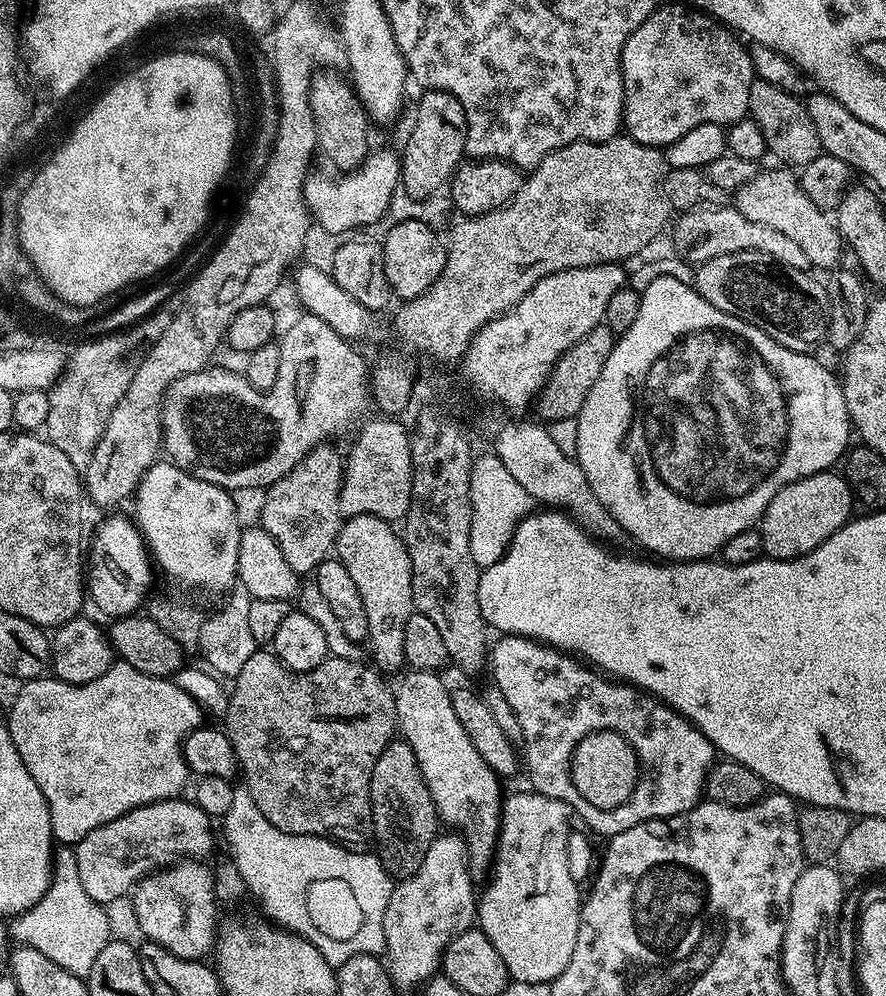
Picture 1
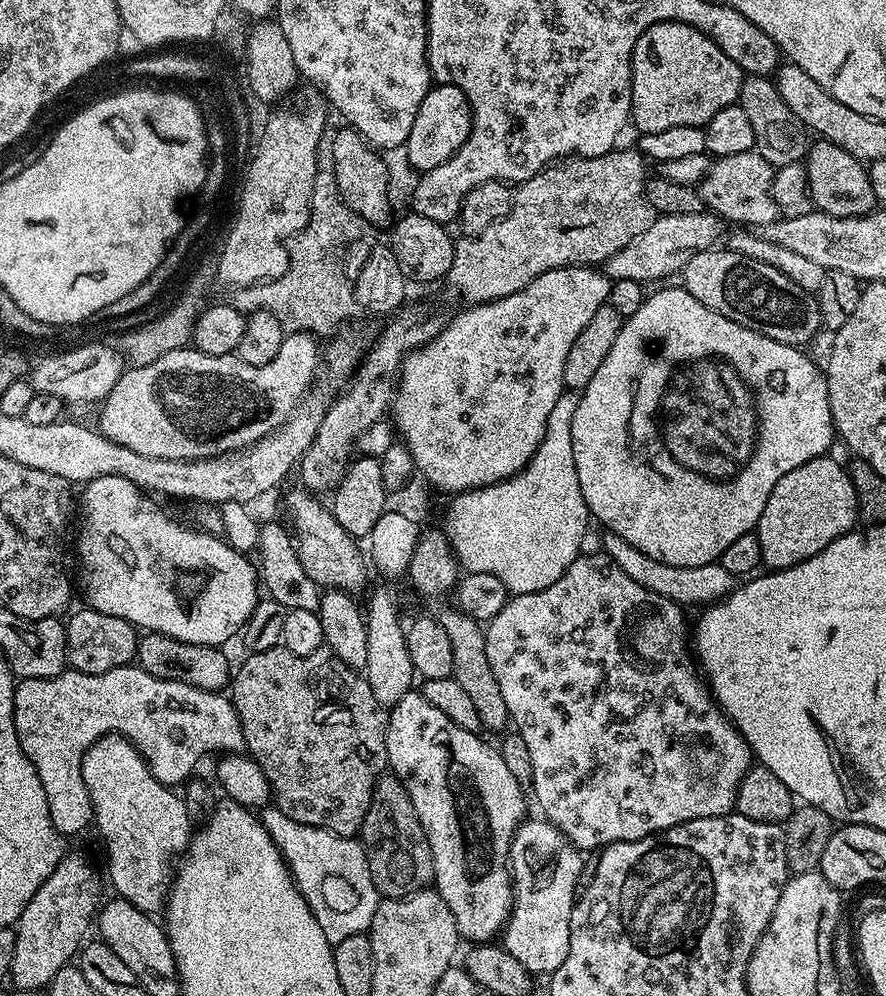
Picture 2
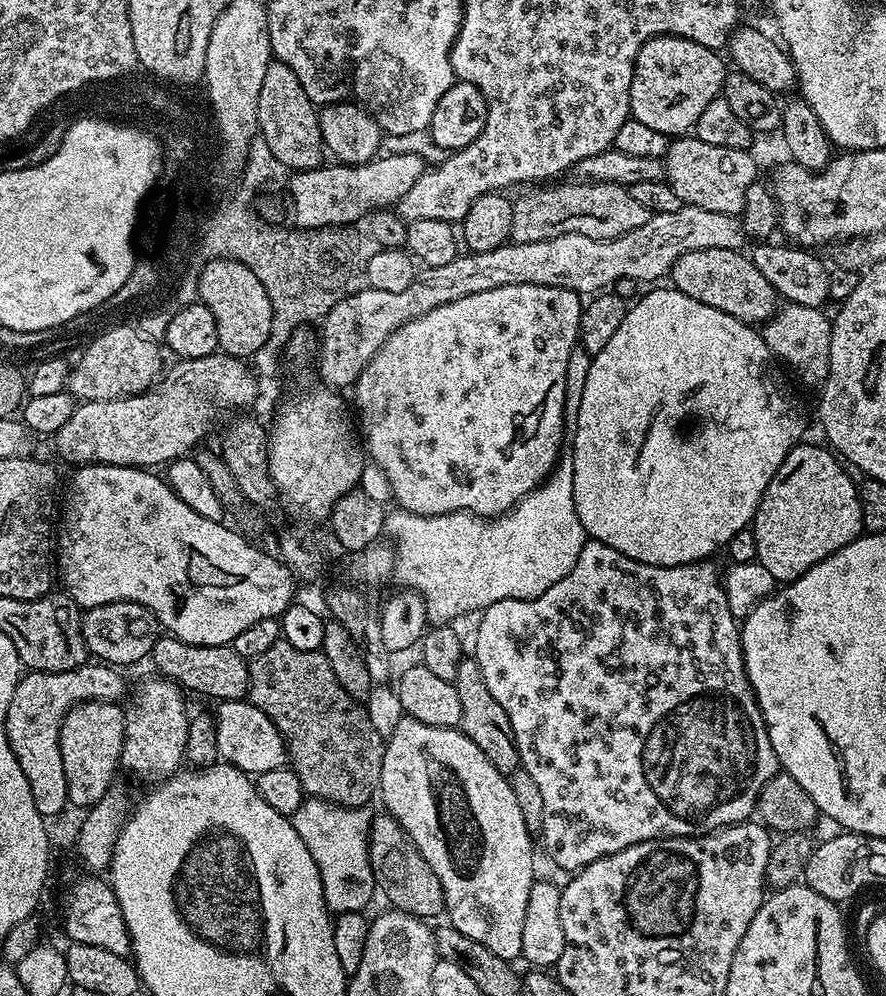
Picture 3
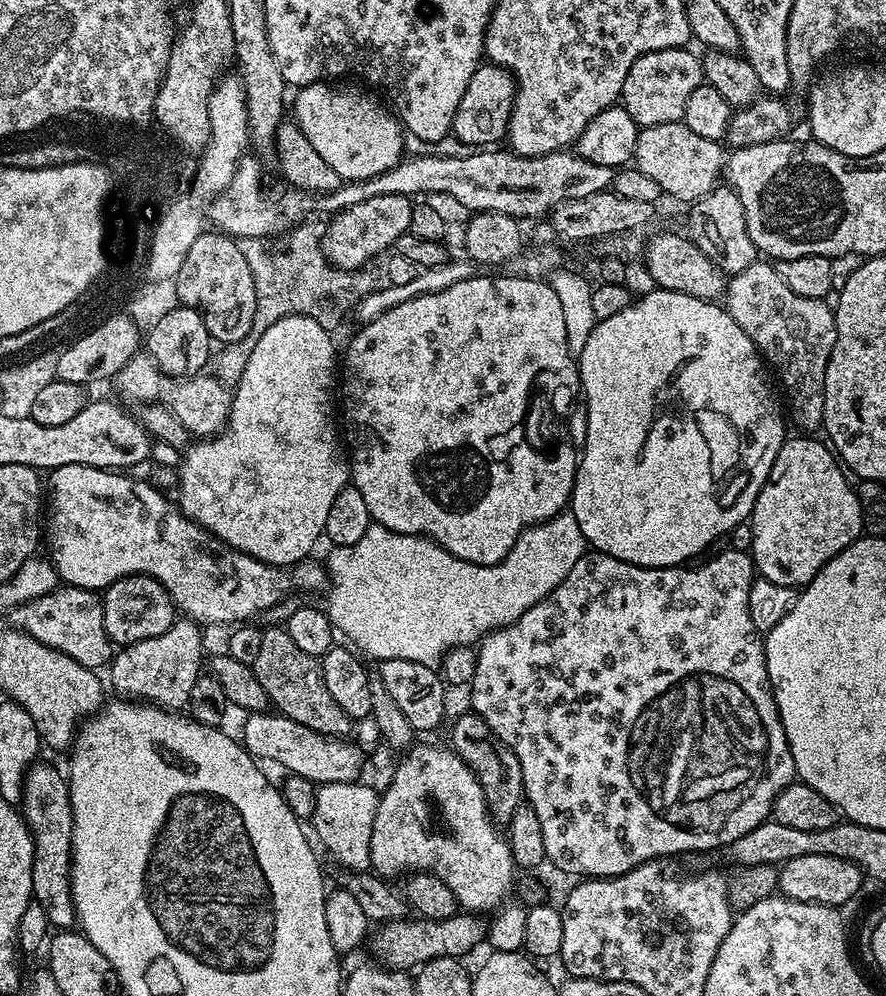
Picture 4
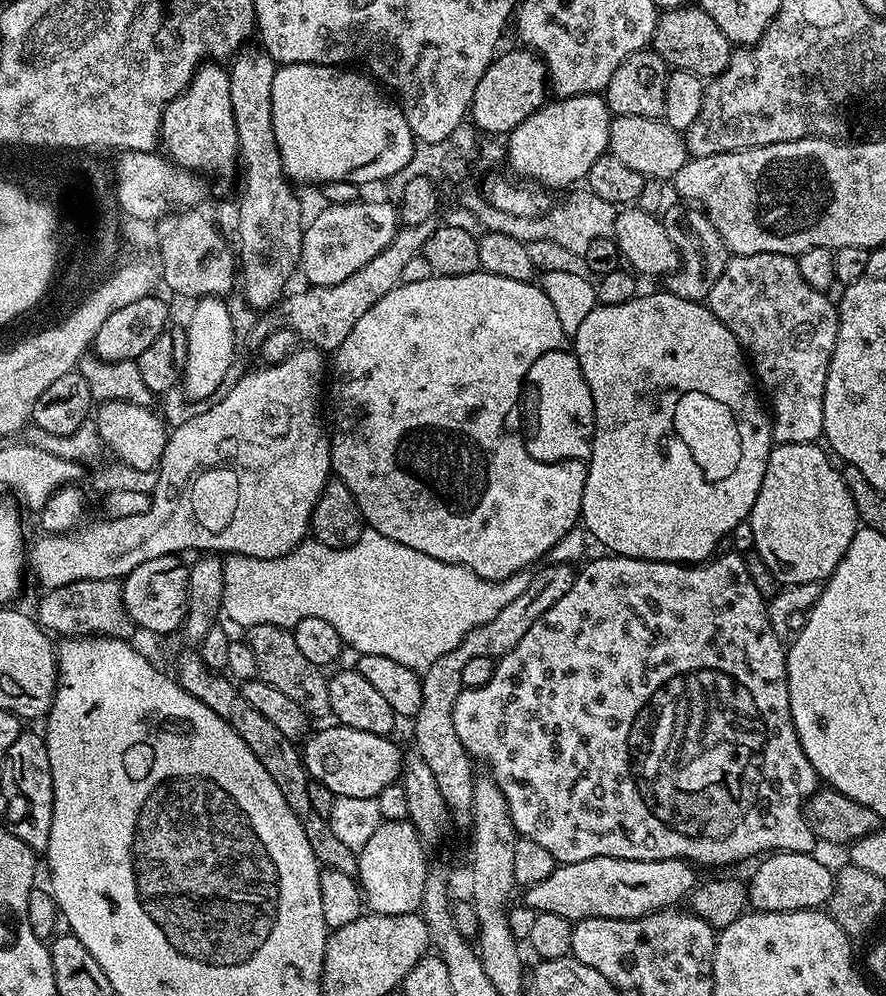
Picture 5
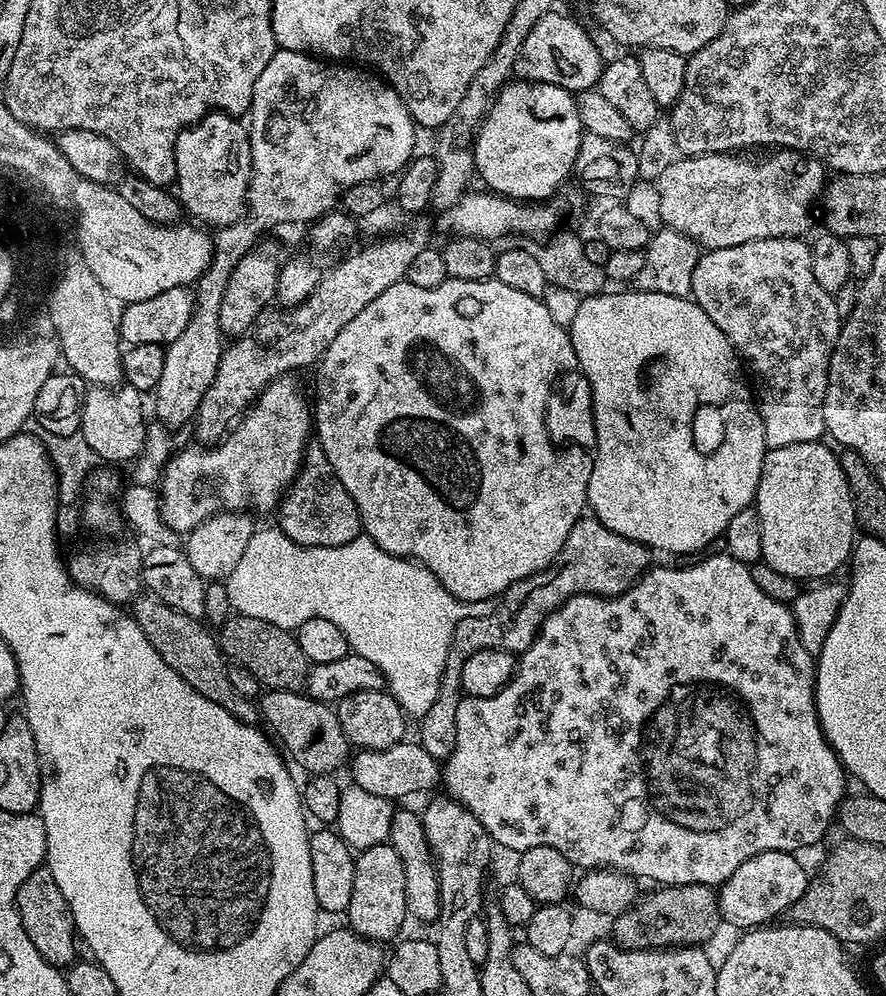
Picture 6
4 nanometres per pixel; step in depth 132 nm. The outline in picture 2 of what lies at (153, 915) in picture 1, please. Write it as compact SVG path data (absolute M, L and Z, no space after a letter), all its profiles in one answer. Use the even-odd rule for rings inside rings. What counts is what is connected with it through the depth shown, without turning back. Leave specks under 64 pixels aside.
M103 736L84 751L82 782L86 782L86 790L90 794L94 828L100 831L101 838L108 843L107 883L108 880L112 883L116 891L113 893L119 899L130 902L138 910L156 914L159 908L161 911L165 907L168 890L174 879L174 861L188 851L188 841L194 835L194 820L188 815L187 806L179 795L172 793L175 791L169 785L159 784L155 780L140 751L125 736Z

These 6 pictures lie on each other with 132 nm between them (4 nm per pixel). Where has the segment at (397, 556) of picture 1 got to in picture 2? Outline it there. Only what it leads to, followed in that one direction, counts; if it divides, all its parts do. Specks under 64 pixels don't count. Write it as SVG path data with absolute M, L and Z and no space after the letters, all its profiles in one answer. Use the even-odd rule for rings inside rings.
M380 588L372 597L366 600L366 619L368 622L368 645L366 646L366 666L362 675L368 681L374 698L385 706L397 704L406 693L413 691L414 673L410 654L406 650L405 625L400 625L400 608L396 600Z

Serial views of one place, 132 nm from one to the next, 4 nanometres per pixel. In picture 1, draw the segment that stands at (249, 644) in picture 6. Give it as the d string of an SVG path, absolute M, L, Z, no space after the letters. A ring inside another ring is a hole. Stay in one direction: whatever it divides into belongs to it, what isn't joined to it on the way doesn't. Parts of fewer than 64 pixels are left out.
M257 650L254 654L250 654L249 660L242 665L242 670L234 677L233 684L236 685L233 688L231 686L227 693L228 710L223 715L222 720L223 723L228 723L226 731L230 742L234 746L236 763L242 776L244 772L243 787L247 788L250 798L254 798L258 810L262 810L262 814L266 814L266 818L270 822L274 822L274 826L278 826L278 830L298 834L299 836L324 836L328 840L334 840L336 843L345 846L364 846L367 845L364 843L369 843L372 840L370 774L374 774L374 762L378 762L382 750L386 750L386 746L394 738L397 726L396 697L393 689L390 684L388 688L387 682L383 680L385 677L375 667L369 666L367 668L366 665L367 663L359 660L329 656L327 660L322 662L322 666L314 666L314 670L295 672L285 666L276 657L275 652Z

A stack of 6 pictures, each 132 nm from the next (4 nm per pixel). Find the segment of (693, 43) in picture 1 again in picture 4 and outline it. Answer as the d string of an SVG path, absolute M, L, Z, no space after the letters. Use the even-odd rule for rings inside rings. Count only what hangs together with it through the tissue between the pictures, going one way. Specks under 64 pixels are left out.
M687 47L654 50L642 54L634 62L634 66L630 66L626 82L622 82L619 103L640 128L679 124L683 121L690 94L694 94L694 90L705 83L701 57L688 51Z

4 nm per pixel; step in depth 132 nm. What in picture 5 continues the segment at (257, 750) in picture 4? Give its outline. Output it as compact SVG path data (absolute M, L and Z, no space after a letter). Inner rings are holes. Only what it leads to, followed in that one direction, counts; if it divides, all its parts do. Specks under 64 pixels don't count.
M343 726L324 728L307 737L302 744L304 768L315 783L326 786L333 797L370 798L375 800L386 786L397 783L402 771L402 751L395 739L378 734L366 734L366 730L354 730Z

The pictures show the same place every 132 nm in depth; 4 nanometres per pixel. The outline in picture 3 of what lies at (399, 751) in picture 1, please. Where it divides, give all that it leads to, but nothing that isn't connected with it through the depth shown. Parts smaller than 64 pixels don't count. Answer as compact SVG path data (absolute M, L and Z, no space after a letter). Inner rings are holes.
M373 815L372 831L368 834L368 857L372 863L372 873L376 879L379 895L387 900L395 911L421 918L433 918L432 916L438 915L439 912L441 915L445 911L444 891L442 882L438 882L438 874L434 874L434 870L430 870L430 862L426 862L426 858L422 858L422 854L416 849L404 827L392 816Z

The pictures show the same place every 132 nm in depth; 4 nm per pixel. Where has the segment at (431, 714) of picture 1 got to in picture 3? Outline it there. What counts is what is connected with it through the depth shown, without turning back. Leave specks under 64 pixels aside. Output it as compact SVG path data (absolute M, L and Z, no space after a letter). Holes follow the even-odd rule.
M406 716L394 726L394 734L387 736L384 742L384 757L382 758L382 774L380 775L380 787L378 789L378 800L384 803L383 811L395 818L406 830L406 834L414 842L414 846L430 862L430 870L438 874L438 882L442 882L444 891L444 907L447 919L455 928L462 930L466 938L474 938L474 942L482 942L486 950L498 954L498 958L509 962L516 962L521 959L522 950L522 922L526 922L526 902L530 902L530 890L534 883L532 877L532 836L533 833L526 826L522 818L522 810L514 799L512 781L505 773L497 770L494 762L474 746L470 738L460 731L459 727L443 728L442 726L430 726L426 722L418 722L418 718Z

